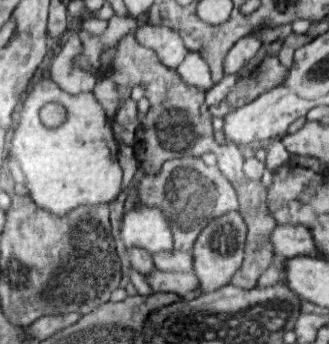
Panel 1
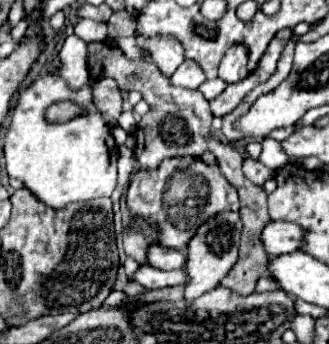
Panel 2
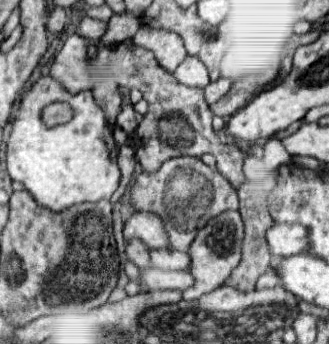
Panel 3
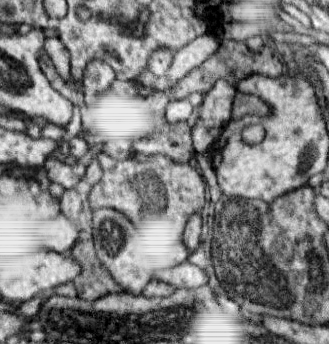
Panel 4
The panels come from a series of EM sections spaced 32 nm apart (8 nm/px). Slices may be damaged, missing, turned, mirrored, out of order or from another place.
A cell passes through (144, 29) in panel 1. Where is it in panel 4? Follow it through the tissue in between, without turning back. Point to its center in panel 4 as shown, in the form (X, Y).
(158, 64)

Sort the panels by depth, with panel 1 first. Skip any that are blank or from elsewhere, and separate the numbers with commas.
1, 3, 2, 4

